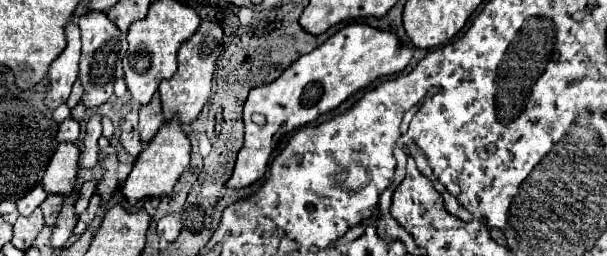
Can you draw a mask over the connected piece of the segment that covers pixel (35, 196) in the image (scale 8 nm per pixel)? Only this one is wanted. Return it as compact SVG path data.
M36 185L28 195L24 195L22 199L16 201L16 207L18 207L18 213L28 217L32 215L32 211L46 199L46 191L42 189L42 185Z

